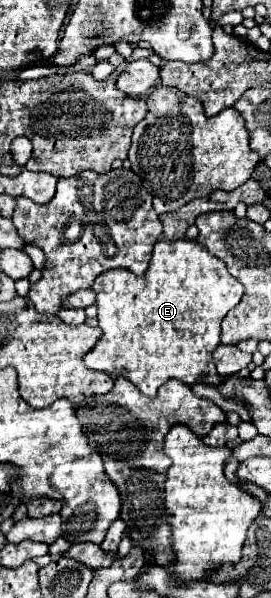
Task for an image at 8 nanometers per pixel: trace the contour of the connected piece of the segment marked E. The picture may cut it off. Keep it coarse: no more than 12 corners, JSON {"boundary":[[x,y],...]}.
{"boundary":[[199,242],[93,282],[87,368],[147,396],[219,386],[243,284]]}

